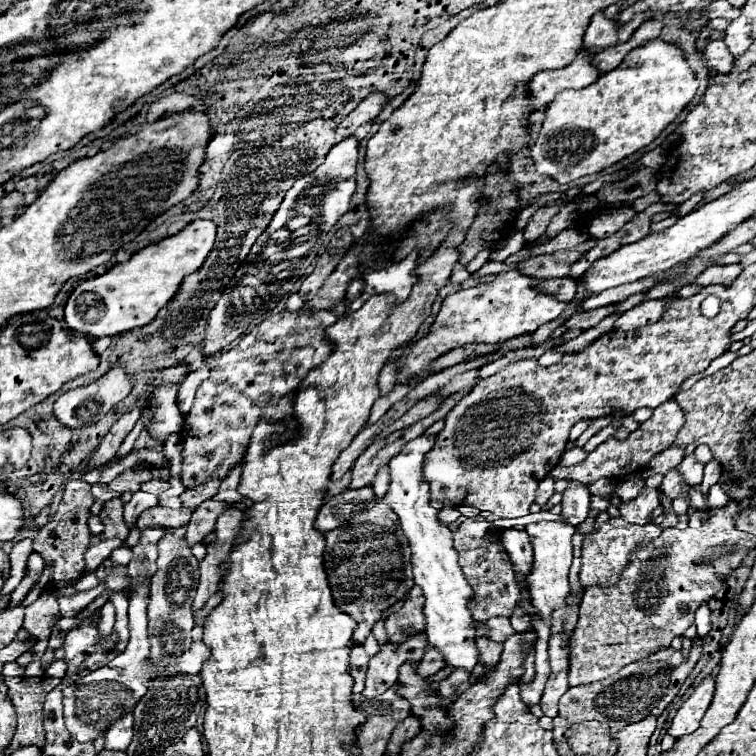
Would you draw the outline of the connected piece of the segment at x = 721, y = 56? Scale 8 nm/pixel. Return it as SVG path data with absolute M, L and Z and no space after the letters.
M713 40L705 46L703 50L703 62L705 68L709 68L715 74L727 74L733 68L733 56L729 52L729 48L725 46L723 40Z

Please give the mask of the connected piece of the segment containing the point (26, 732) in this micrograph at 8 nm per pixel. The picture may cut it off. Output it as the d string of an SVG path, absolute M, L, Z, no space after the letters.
M11 676L7 678L9 696L13 698L13 706L17 710L17 730L13 736L11 746L5 754L15 752L23 746L37 746L43 748L45 744L45 728L43 728L43 702L45 696L61 682L61 678L25 678L25 676Z

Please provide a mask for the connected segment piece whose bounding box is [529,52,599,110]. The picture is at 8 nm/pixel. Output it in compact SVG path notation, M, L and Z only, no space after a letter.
M581 52L569 66L561 70L545 70L529 80L529 94L533 94L533 108L545 108L561 90L579 90L599 78L591 66L591 56Z

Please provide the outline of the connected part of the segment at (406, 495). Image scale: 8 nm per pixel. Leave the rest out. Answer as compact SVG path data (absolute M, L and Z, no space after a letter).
M419 436L411 442L405 444L401 454L397 454L389 462L389 472L391 472L391 484L389 492L383 498L395 514L401 520L401 528L405 536L409 538L411 550L413 550L413 574L415 574L415 584L423 588L425 596L425 618L427 618L427 642L431 648L437 648L443 656L445 662L455 666L455 668L465 668L473 672L473 668L479 664L479 650L475 644L475 628L477 622L471 616L469 602L473 602L473 588L469 586L461 566L459 566L459 554L453 546L453 534L437 518L437 508L431 504L431 494L429 494L429 484L423 478L423 462L425 454L431 450L435 438Z

